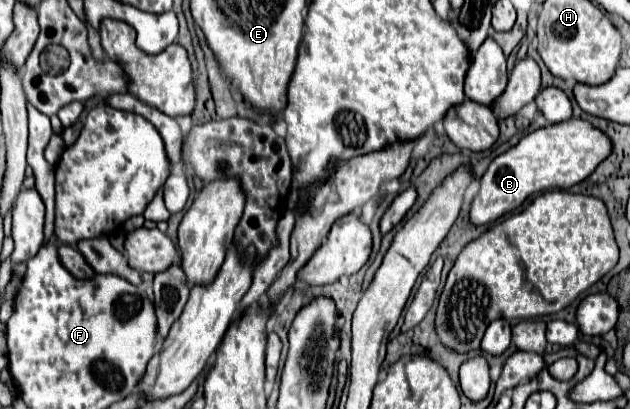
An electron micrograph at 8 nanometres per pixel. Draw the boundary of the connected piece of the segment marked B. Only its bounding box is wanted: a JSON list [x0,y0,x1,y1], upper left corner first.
[470,118,610,226]

